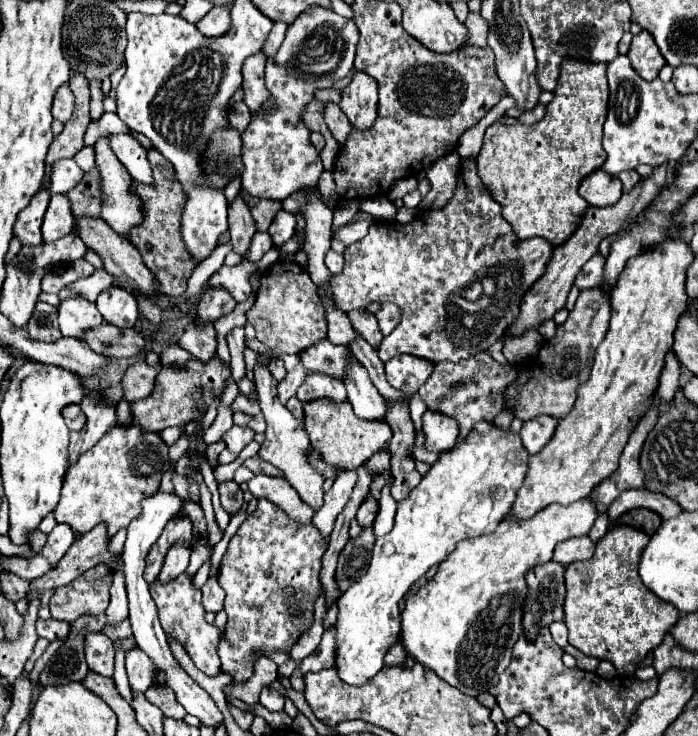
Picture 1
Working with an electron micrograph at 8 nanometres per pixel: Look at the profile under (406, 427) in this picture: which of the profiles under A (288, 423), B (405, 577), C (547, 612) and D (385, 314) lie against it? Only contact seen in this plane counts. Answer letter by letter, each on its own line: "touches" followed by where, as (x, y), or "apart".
A: apart
B: touches (411, 490)
C: apart
D: apart

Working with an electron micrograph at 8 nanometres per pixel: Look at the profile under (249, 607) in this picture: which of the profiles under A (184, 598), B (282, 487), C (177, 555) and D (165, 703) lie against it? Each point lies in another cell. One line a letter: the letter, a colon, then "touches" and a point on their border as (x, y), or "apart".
A: touches (217, 650)
B: touches (284, 511)
C: apart
D: apart

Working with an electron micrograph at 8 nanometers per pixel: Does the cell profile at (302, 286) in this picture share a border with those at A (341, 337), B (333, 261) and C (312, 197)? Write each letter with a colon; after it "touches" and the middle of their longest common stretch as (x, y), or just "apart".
A: touches (327, 322)
B: apart
C: touches (311, 279)

